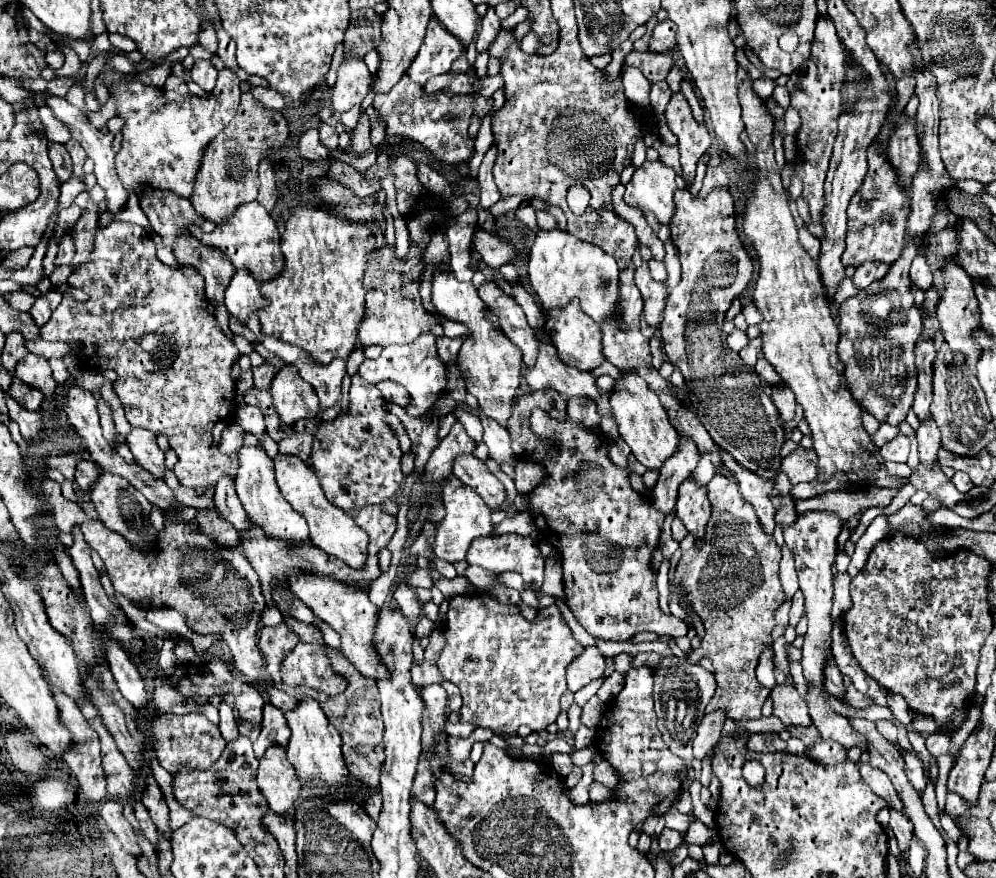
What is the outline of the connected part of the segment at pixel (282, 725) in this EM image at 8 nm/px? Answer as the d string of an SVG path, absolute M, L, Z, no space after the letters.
M264 705L264 719L262 719L262 733L254 741L254 753L258 759L266 753L268 747L280 745L286 747L290 737L290 729L286 725L286 717L274 705Z

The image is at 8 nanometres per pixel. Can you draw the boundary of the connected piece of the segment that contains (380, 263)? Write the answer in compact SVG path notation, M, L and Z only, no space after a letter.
M410 239L410 251L406 259L398 259L394 248L384 246L369 255L364 277L366 287L366 317L358 329L358 347L368 345L404 345L412 343L420 333L428 331L428 327L418 327L424 323L424 313L428 313L422 305L418 292L421 272L424 271L424 251Z

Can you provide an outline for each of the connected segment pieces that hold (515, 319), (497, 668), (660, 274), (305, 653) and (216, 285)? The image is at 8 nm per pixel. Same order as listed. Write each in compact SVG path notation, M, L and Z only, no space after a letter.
M484 283L480 287L478 295L498 315L502 331L514 345L518 345L522 349L524 365L530 367L530 363L534 363L534 359L538 355L538 341L534 337L534 331L526 323L526 315L522 311L522 307L518 307L518 303L514 303L514 299L510 299L494 283Z
M488 593L450 599L444 637L446 647L438 659L438 669L450 683L458 685L462 693L464 705L458 711L460 721L470 721L478 727L506 731L512 735L520 725L528 725L532 731L538 731L556 721L560 715L560 695L566 691L566 667L584 651L562 621L556 605L550 605L546 615L538 615L534 621L528 621L516 605L502 605Z
M650 259L648 261L648 265L650 265L650 273L652 273L652 277L656 279L656 281L666 281L666 267L664 267L664 263L662 261L656 261L656 259Z
M290 615L284 617L284 623L300 635L300 641L298 641L298 645L296 645L290 653L286 653L286 657L282 659L282 665L280 665L282 683L286 683L286 685L306 685L306 687L312 687L312 689L322 691L322 693L326 693L326 695L336 695L336 693L344 691L346 679L332 673L330 663L328 663L328 657L324 655L326 643L324 643L324 639L322 639L318 627L300 623L300 621L296 621L296 619L290 617Z
M188 233L178 235L174 243L174 251L176 251L176 259L182 265L192 265L198 269L198 273L206 281L206 297L210 301L216 301L218 315L224 317L226 313L224 291L230 285L230 279L234 277L234 271L236 271L230 259L220 249L206 247Z

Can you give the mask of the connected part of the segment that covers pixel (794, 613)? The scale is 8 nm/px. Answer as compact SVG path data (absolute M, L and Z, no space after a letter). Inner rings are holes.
M798 591L794 597L792 597L792 607L790 607L790 625L796 627L800 623L804 615L804 595Z

